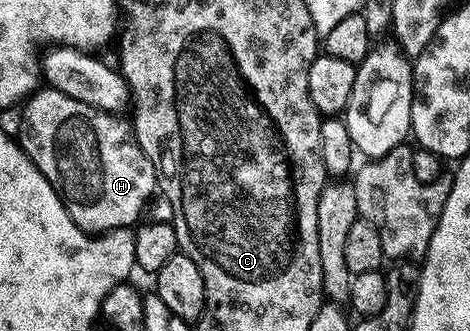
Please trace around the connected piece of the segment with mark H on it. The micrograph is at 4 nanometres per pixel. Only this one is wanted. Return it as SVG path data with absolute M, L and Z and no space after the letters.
M49 88L29 95L24 105L26 111L22 114L22 122L26 125L26 135L20 138L21 145L32 164L36 164L39 172L50 181L74 223L91 236L118 230L121 226L133 227L146 201L156 194L158 184L154 161L140 148L133 125L117 113L80 104L80 100L72 100L72 96L64 96L64 92Z

